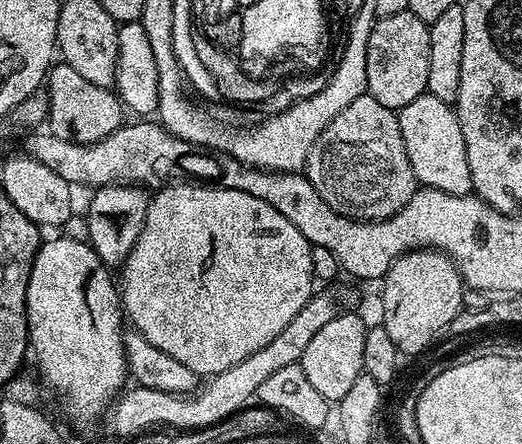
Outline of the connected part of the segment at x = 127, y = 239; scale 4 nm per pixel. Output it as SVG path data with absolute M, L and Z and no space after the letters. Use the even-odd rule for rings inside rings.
M106 184L103 188L90 193L91 201L87 204L87 233L91 249L101 258L108 269L118 269L127 260L133 250L141 230L145 226L147 211L151 205L148 189L133 184Z

